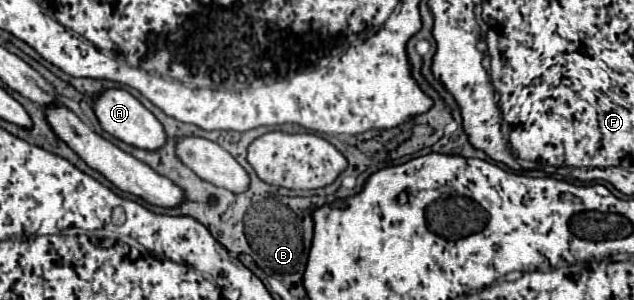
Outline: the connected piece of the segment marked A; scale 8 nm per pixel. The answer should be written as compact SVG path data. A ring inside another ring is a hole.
M105 89L91 99L91 105L93 105L93 111L99 119L101 129L105 129L109 135L121 139L123 143L133 145L133 147L141 147L141 149L149 149L149 151L155 151L165 143L163 125L129 91L125 91L125 89Z

